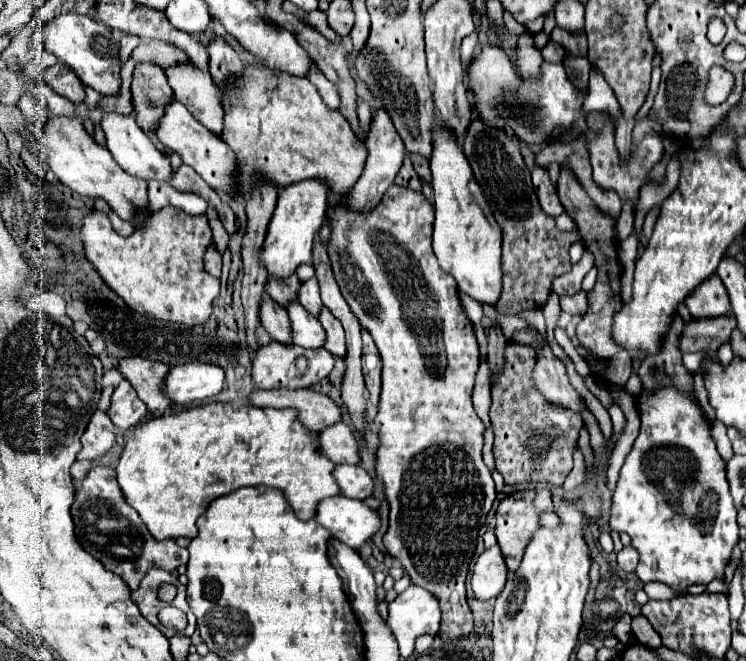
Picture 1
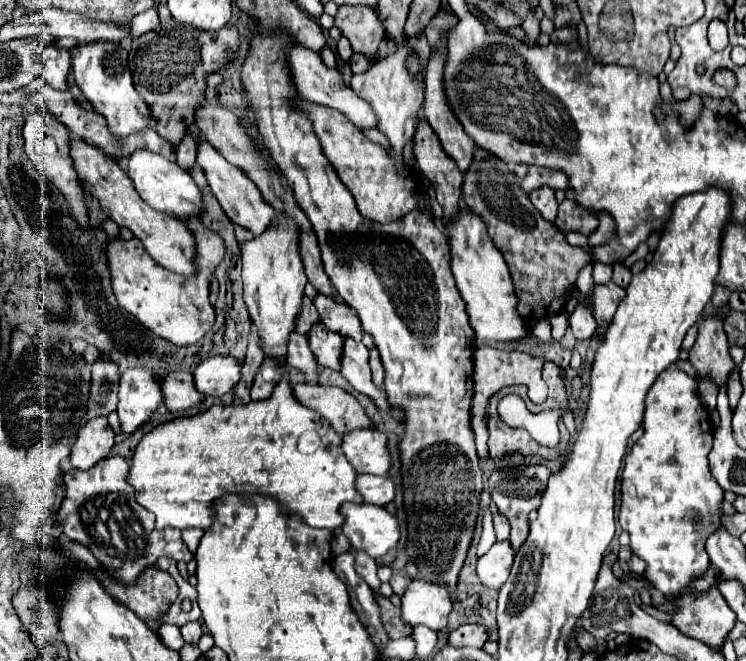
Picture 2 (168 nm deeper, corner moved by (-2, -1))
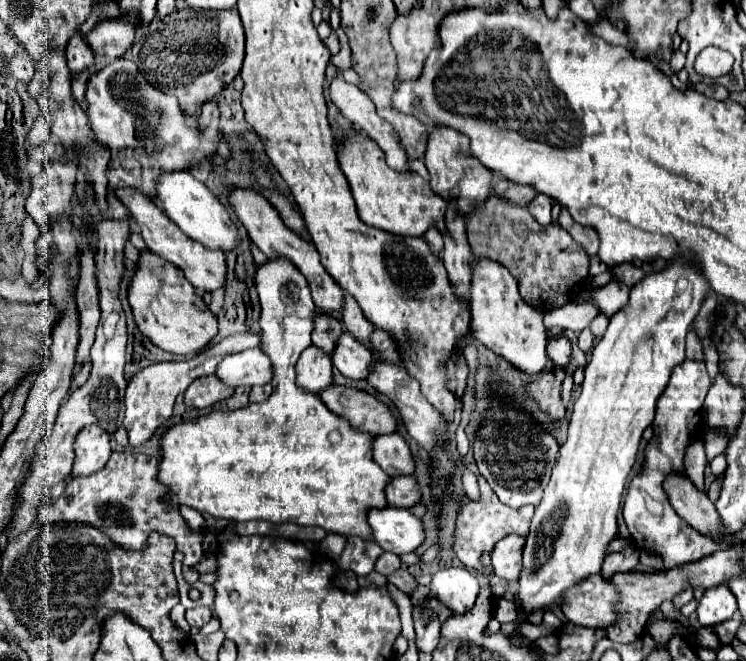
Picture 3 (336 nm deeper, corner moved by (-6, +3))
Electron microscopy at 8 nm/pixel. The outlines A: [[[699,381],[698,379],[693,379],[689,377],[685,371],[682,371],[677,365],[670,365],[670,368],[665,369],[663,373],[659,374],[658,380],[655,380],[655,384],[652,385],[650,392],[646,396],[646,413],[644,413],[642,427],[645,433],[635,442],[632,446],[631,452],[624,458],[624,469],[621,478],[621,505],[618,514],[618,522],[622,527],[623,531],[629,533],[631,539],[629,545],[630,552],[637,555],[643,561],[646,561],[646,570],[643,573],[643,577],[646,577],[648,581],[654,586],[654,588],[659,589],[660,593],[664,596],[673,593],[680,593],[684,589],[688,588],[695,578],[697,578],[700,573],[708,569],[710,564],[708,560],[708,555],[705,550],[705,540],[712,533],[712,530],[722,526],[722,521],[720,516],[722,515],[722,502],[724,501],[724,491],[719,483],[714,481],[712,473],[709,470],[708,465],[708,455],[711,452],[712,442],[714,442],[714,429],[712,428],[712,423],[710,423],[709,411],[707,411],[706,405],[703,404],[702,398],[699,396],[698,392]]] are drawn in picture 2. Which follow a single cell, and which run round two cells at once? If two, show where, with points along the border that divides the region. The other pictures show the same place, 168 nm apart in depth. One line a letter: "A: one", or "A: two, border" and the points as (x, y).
A: one

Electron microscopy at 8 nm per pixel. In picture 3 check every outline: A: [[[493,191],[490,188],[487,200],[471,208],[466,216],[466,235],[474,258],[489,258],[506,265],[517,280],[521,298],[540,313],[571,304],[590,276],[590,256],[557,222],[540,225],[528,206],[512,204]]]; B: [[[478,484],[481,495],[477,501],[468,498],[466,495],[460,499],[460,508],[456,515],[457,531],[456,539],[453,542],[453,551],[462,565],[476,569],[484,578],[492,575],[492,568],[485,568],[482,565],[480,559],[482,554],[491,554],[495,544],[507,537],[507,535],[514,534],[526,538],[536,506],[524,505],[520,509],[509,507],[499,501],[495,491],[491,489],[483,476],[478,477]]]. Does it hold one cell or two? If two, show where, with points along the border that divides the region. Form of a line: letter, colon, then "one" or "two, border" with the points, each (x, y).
A: one
B: one

